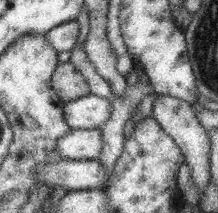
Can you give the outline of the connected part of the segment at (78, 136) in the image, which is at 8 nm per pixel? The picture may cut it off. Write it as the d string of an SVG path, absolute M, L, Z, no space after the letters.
M73 129L56 140L55 150L61 159L90 160L101 152L101 145L98 129Z

